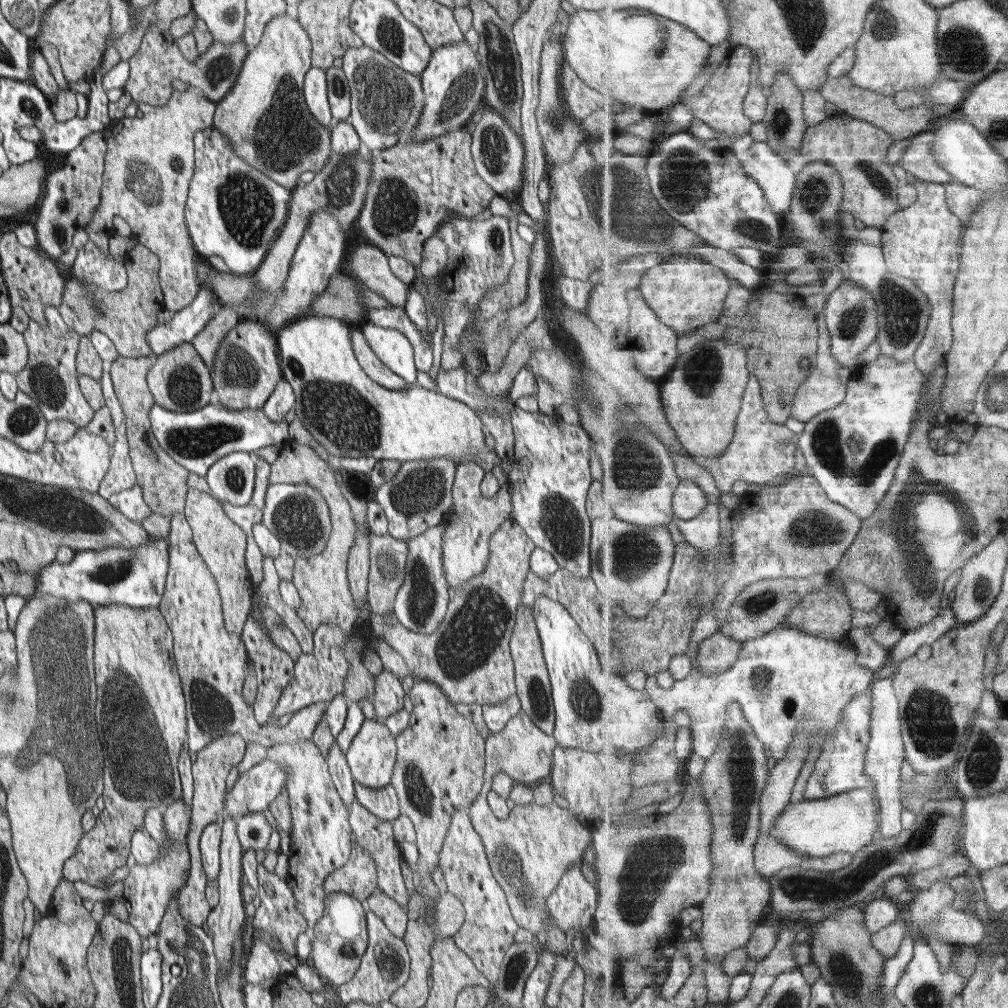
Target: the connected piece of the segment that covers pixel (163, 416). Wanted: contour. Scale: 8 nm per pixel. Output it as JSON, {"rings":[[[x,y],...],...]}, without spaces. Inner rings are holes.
{"rings":[[[208,403],[194,412],[179,413],[154,405],[149,419],[154,436],[162,450],[180,466],[205,477],[210,466],[232,452],[251,454],[263,446],[282,446],[290,440],[287,421],[272,422],[262,409],[237,411],[221,404]]]}

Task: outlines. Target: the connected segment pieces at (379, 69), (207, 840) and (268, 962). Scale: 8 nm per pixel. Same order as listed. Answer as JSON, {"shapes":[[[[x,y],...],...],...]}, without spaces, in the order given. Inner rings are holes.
{"shapes":[[[[363,45],[360,48],[349,48],[343,56],[343,71],[351,86],[351,116],[347,119],[352,127],[356,128],[357,135],[372,151],[381,151],[403,140],[413,130],[414,124],[418,124],[422,109],[425,105],[425,94],[422,88],[421,75],[413,75],[386,57],[376,52],[373,48]]],[[[220,823],[208,824],[199,843],[201,862],[207,882],[217,880],[220,871],[219,852],[221,850],[222,828]]],[[[252,938],[250,955],[243,971],[244,981],[250,984],[262,984],[269,978],[273,978],[275,974],[280,974],[280,972],[279,962],[269,942]]]]}

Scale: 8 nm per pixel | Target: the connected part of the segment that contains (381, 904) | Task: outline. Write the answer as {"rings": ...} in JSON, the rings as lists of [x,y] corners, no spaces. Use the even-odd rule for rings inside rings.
{"rings":[[[382,892],[369,895],[365,904],[370,911],[383,920],[393,936],[404,939],[408,922],[406,908]]]}

